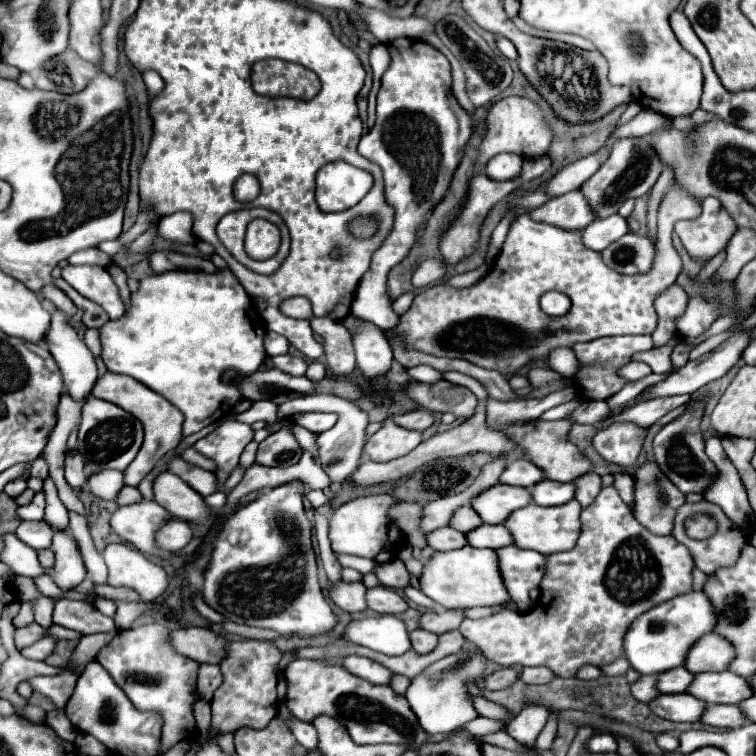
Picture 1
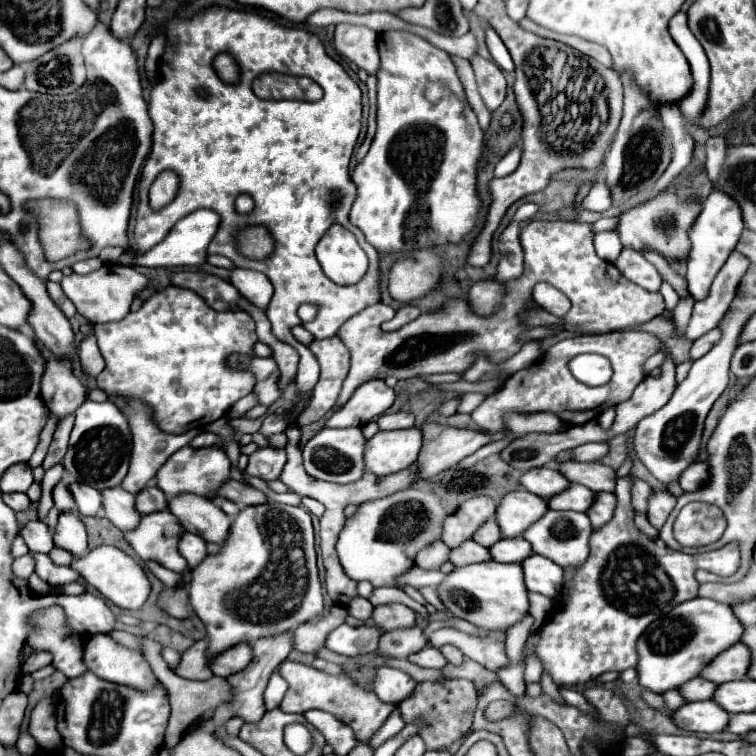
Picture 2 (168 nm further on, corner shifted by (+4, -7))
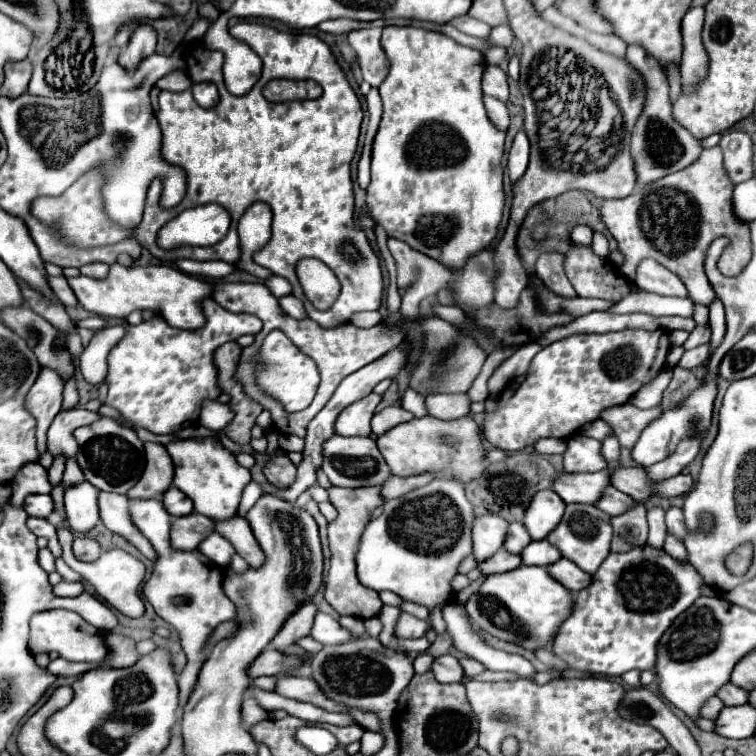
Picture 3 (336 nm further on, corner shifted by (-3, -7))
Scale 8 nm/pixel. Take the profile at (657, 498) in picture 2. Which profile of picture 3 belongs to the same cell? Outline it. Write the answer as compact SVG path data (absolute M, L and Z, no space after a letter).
M672 507L672 509L666 511L666 527L680 541L684 541L688 537L688 529L684 525L684 515L678 507Z

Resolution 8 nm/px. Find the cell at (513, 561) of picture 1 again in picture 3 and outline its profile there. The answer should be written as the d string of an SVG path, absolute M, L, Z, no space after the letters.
M560 559L554 565L546 567L548 573L552 573L552 577L556 581L560 581L564 587L568 587L572 593L578 593L580 589L588 587L592 581L592 575L582 571L576 563L572 563L570 559Z

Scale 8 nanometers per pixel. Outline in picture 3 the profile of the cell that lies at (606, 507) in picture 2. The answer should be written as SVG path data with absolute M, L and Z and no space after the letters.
M638 503L636 511L628 511L628 515L612 517L612 527L614 527L614 539L612 539L614 553L626 553L632 547L644 547L648 537L646 507Z

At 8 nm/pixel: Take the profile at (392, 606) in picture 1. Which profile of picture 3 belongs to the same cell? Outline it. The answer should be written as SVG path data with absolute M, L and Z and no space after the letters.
M402 613L398 623L396 623L394 635L402 637L402 639L420 639L420 637L426 635L426 631L428 631L428 623L426 621L420 621L410 613Z

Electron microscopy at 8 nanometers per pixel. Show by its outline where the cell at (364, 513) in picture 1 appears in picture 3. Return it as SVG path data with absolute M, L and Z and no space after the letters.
M436 477L428 485L384 503L382 511L362 535L356 555L358 579L368 589L392 591L404 601L424 605L432 615L436 607L452 601L450 583L458 575L458 565L472 555L472 503L466 499L462 483Z

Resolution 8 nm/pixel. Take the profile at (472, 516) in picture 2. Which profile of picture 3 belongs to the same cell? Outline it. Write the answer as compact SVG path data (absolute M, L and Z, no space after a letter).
M498 515L478 517L474 523L474 529L472 529L476 561L478 563L488 561L494 553L504 549L506 533L508 533L506 519L500 519Z

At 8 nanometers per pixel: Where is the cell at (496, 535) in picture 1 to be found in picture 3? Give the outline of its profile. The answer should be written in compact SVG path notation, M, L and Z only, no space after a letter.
M544 539L544 541L534 541L524 549L522 561L524 561L524 565L548 567L548 563L556 563L560 557L562 557L562 553Z

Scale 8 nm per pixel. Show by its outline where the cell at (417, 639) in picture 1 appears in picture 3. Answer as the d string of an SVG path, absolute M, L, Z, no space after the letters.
M444 655L444 657L438 657L432 665L432 673L436 675L436 679L440 683L460 683L462 677L464 677L464 671L462 671L462 665L458 663L456 657L452 655Z

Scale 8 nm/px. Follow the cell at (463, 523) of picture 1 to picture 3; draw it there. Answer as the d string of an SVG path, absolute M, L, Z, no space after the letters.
M510 523L510 529L508 529L508 539L506 539L504 547L506 547L510 553L520 555L528 543L532 543L532 537L528 535L526 527L524 527L522 523Z

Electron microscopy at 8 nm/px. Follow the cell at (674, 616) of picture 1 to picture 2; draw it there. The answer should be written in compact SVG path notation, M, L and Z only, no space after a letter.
M695 597L689 599L661 619L653 621L647 631L637 641L637 675L645 689L663 693L667 689L677 689L681 683L699 675L701 667L709 663L715 655L739 641L743 633L741 623L735 619L733 611L725 603L713 599Z

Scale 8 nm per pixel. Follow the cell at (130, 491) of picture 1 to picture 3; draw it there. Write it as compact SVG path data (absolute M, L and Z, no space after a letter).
M170 487L166 491L166 495L162 497L164 501L164 507L168 509L170 515L174 517L182 517L182 515L190 515L194 511L194 503L192 499L188 499L182 491L178 491L176 487Z

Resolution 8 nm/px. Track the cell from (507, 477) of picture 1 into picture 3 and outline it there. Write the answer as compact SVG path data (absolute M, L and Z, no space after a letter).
M602 469L588 475L562 473L552 489L566 503L596 503L604 495L606 487L612 485L610 475L612 475L610 469Z

